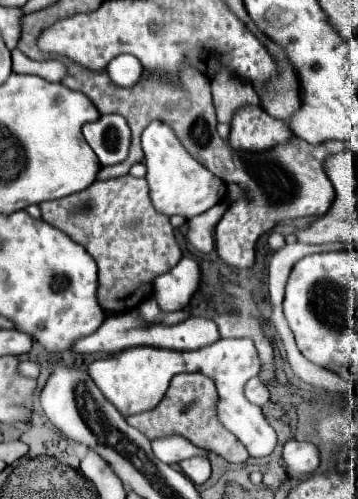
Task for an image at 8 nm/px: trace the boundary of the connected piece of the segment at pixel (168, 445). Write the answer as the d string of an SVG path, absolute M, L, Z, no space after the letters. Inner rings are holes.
M165 435L165 437L153 439L151 449L159 461L169 463L169 465L177 465L179 461L189 459L189 457L207 457L209 453L207 449L195 447L191 441L187 441L181 435Z

